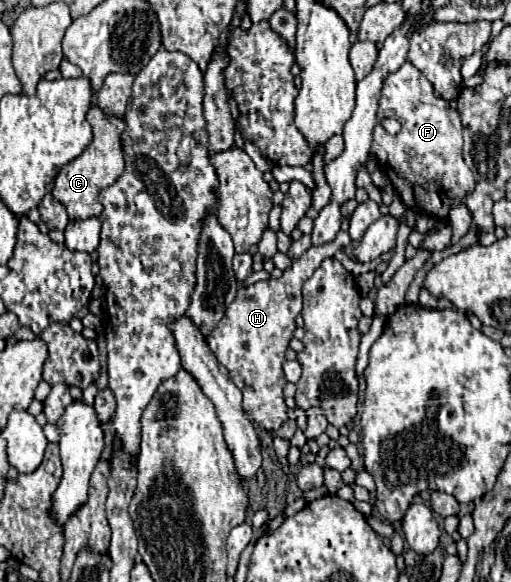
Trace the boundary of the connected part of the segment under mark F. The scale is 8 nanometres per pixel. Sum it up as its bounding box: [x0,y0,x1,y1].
[370,60,476,222]

